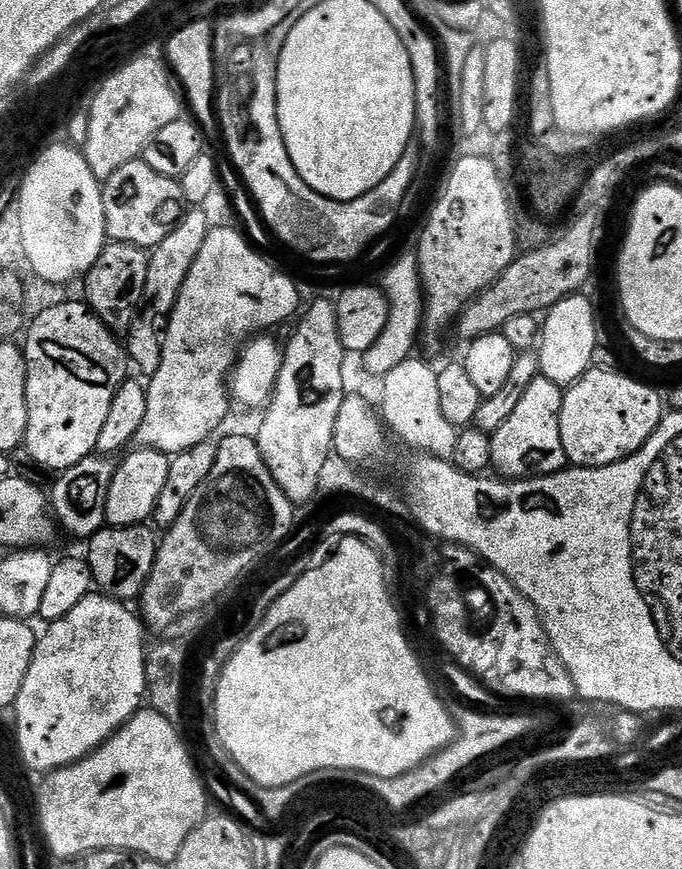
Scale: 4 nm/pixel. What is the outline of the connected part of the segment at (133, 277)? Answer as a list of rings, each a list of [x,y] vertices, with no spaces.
[[[113,240],[105,243],[102,254],[98,254],[98,262],[94,262],[88,275],[83,277],[83,303],[92,309],[92,313],[107,328],[111,328],[117,334],[127,333],[138,315],[138,309],[144,298],[148,257],[149,253],[145,249]]]

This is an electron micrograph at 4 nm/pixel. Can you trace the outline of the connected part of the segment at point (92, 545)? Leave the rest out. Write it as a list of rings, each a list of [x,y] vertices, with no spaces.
[[[142,523],[117,528],[105,526],[90,537],[87,541],[86,559],[92,571],[95,587],[103,595],[125,602],[135,601],[139,597],[153,566],[156,565],[158,536],[155,534],[157,535],[147,523]]]

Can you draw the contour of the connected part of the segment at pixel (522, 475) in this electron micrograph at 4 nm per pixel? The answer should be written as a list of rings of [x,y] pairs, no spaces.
[[[542,375],[536,376],[526,387],[526,392],[518,402],[518,406],[491,435],[492,468],[501,477],[510,480],[527,480],[530,476],[549,476],[565,468],[568,459],[560,433],[564,394],[565,389],[561,385],[550,382],[550,378]]]

